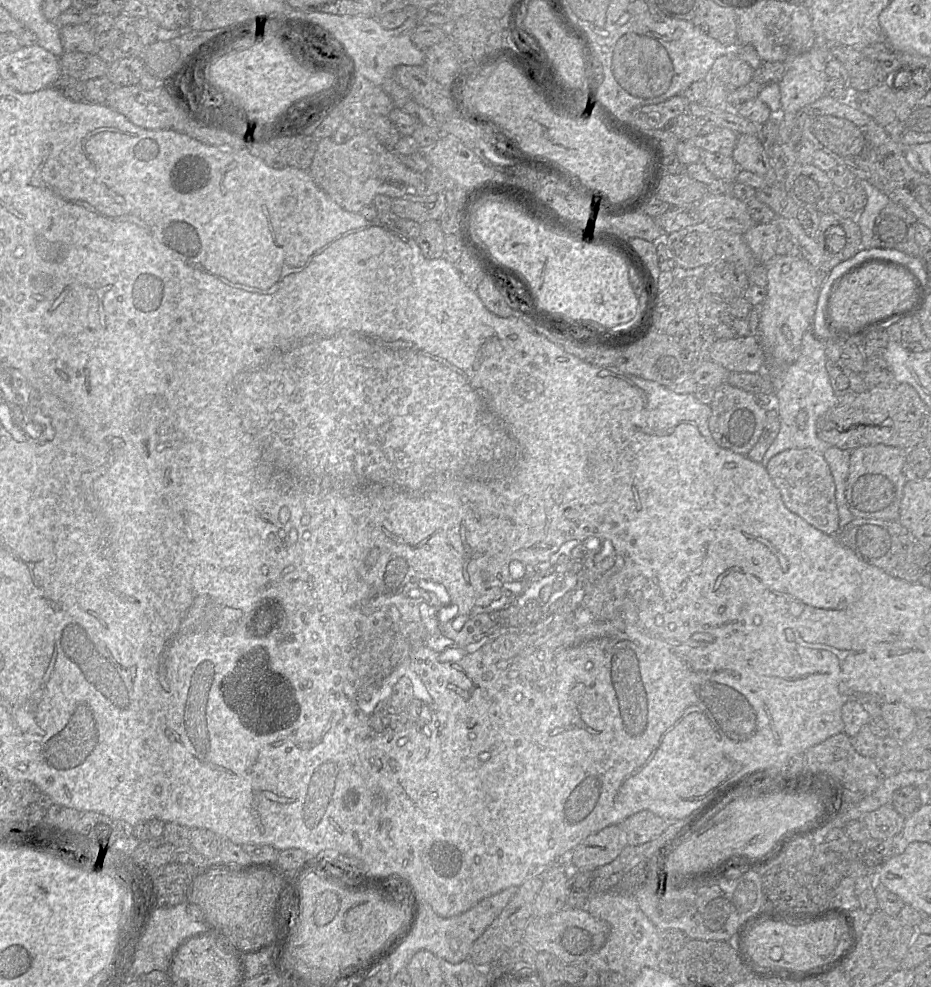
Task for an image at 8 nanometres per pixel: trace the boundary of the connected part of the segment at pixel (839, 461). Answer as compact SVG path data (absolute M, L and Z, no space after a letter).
M830 447L823 454L823 458L830 468L835 484L835 499L839 514L839 530L842 530L854 519L845 499L850 454L851 451L844 451L836 447Z

